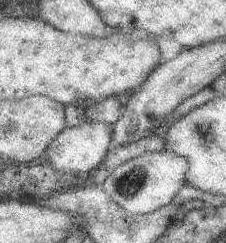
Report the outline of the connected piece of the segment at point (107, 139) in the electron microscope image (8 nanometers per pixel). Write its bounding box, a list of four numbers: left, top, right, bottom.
[44,120,115,173]

